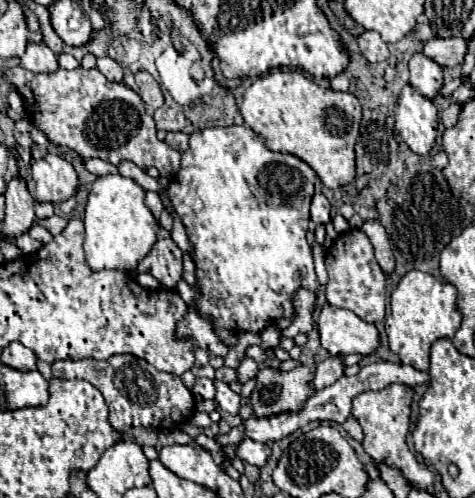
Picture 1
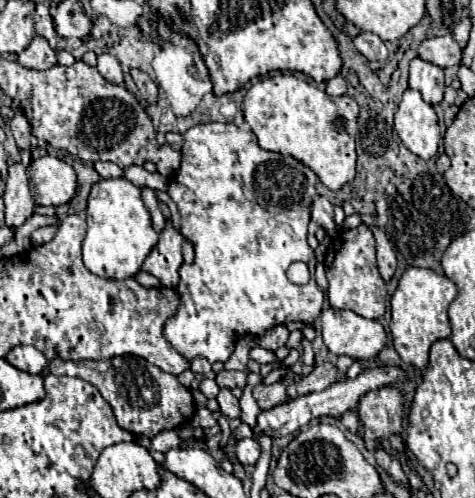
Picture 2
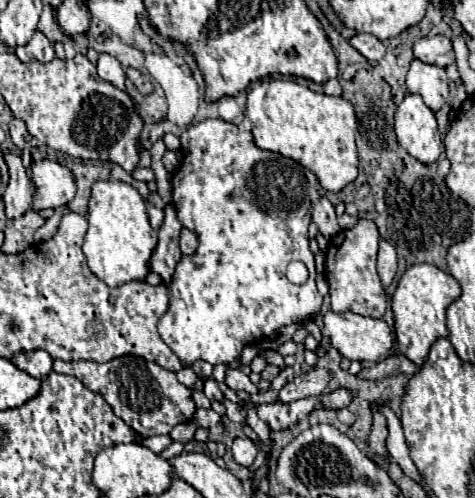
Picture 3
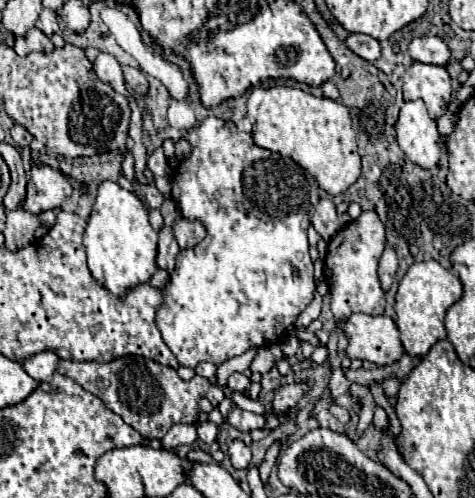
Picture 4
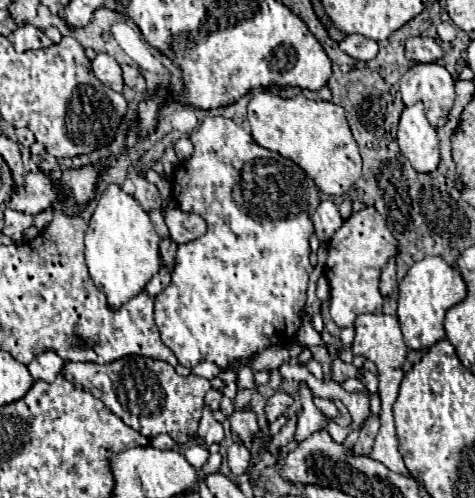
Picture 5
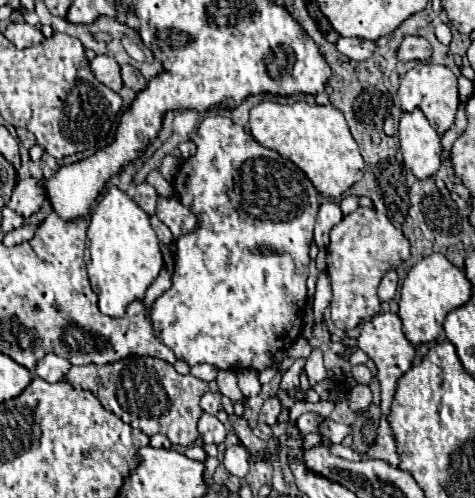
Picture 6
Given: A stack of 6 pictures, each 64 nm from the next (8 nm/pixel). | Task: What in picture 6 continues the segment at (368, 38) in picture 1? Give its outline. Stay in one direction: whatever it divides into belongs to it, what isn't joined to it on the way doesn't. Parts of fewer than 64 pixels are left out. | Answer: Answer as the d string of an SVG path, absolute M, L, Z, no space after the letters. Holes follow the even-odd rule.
M340 38L336 42L336 48L340 54L352 60L368 60L376 50L376 42L360 40L360 38Z

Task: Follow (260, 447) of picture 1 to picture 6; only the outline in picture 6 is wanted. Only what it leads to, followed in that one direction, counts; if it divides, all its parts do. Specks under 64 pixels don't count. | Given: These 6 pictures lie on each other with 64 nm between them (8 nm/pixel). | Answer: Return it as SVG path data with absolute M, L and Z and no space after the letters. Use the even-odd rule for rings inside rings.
M242 444L228 446L226 454L224 454L224 468L232 476L244 478L248 474L248 458L250 458L250 454L248 454L248 450Z

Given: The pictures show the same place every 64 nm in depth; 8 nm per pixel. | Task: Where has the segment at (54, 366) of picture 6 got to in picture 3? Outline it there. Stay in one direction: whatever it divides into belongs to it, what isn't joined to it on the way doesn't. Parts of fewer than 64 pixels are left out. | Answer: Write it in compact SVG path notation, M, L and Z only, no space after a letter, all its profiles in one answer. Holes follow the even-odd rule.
M30 350L30 352L18 352L12 358L12 364L18 366L20 370L28 372L34 378L44 378L52 370L52 358L44 350Z

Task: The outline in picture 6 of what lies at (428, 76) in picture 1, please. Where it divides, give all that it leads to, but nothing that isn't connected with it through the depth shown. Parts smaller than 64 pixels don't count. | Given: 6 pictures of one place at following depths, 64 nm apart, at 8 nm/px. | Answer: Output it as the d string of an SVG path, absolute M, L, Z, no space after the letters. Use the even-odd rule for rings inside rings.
M416 62L416 66L408 70L400 80L398 96L402 110L410 112L412 108L418 106L438 134L444 134L452 126L458 108L458 88L456 88L456 76L452 74L450 68L436 66L430 62Z

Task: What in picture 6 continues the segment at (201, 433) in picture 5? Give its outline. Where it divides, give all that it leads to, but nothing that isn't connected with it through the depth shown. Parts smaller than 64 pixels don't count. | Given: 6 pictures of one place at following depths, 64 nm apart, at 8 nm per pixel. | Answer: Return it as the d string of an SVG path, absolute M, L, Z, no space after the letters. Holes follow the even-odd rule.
M202 414L202 418L198 420L198 434L204 444L220 444L226 438L224 424L212 414Z

